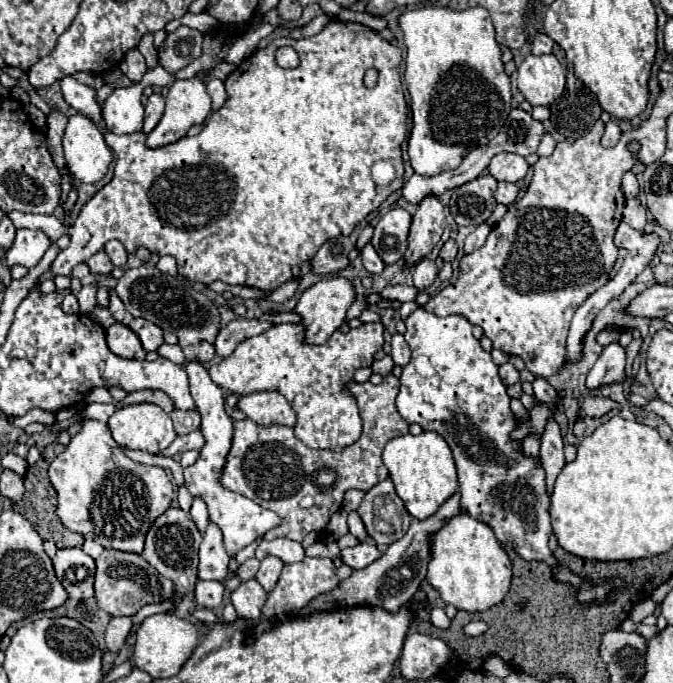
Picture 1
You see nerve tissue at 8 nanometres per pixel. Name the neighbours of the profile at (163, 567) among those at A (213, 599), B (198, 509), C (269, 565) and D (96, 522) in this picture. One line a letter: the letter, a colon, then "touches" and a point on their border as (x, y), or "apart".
A: touches (194, 589)
B: touches (194, 523)
C: apart
D: touches (150, 527)

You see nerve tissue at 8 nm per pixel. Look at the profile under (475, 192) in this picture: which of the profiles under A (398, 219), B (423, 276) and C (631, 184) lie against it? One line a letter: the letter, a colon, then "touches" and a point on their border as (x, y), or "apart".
A: apart
B: apart
C: apart

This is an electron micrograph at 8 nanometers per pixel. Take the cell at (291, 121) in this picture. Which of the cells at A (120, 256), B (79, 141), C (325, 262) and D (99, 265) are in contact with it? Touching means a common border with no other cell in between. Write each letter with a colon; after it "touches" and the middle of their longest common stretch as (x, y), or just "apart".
A: touches (118, 240)
B: touches (98, 130)
C: touches (327, 240)
D: touches (94, 254)

